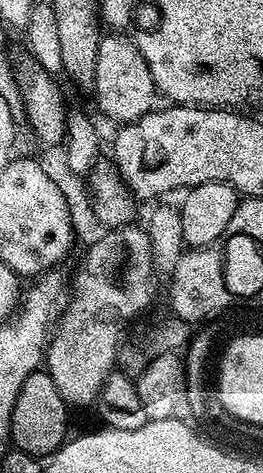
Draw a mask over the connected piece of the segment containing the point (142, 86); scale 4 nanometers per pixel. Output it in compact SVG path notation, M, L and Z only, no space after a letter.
M115 31L101 36L98 43L98 59L92 89L94 94L96 93L97 107L110 120L116 121L115 123L127 123L145 117L152 112L158 101L156 84L150 75L146 59L142 59L142 51L138 51L138 47L129 37Z

